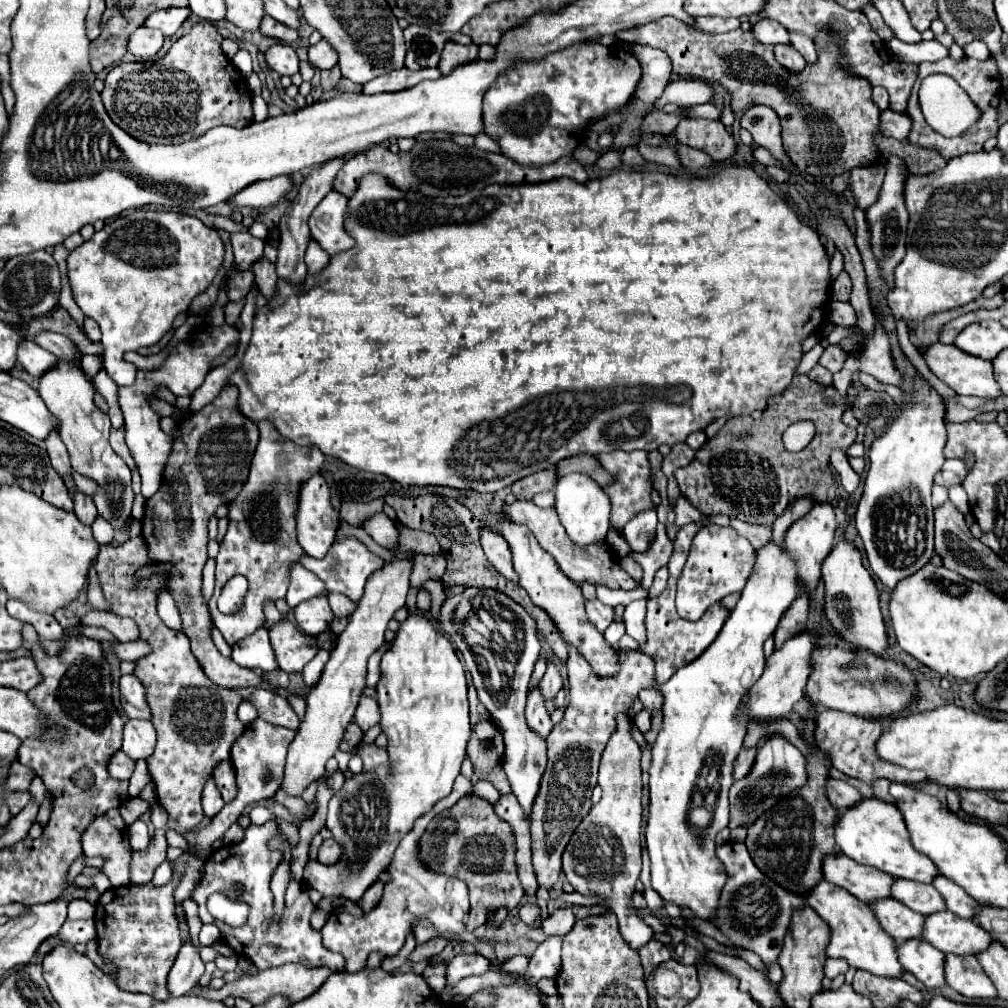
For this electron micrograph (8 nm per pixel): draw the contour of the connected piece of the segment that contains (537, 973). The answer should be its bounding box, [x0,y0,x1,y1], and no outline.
[526,935,562,983]

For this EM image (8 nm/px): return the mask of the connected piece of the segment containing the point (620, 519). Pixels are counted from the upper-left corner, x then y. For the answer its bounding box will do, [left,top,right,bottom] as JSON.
[594,451,656,531]

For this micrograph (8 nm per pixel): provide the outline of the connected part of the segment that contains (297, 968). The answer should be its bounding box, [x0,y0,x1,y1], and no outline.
[200,963,332,1005]

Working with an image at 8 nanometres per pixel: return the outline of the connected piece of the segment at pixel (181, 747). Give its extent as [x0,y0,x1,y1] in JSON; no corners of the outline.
[96,537,244,833]

